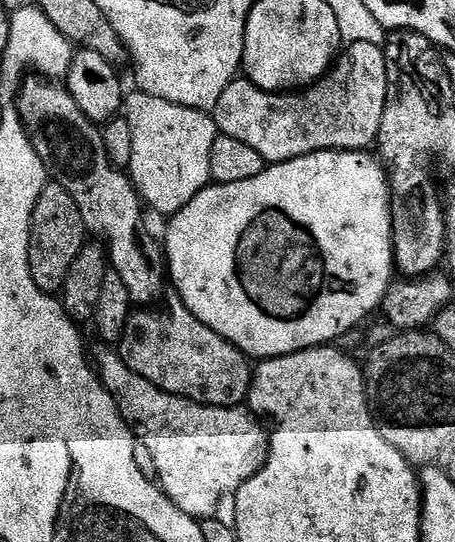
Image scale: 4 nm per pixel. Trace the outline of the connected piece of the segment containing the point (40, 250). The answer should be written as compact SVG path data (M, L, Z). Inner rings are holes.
M47 183L40 191L40 199L36 199L30 220L28 263L36 287L45 293L57 294L65 286L68 271L87 241L86 224L80 215L80 207L76 207L76 199L72 199L64 187Z

